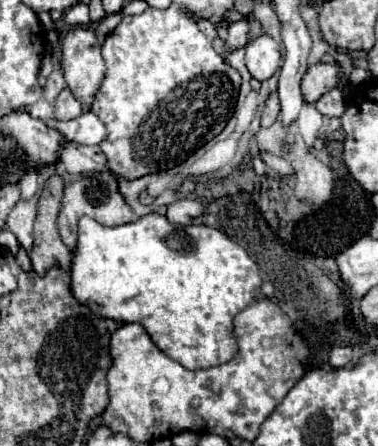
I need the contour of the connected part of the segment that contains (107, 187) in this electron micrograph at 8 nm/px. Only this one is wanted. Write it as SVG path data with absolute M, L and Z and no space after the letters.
M104 169L104 171L96 171L96 173L88 173L82 175L82 179L68 183L64 187L64 197L62 197L62 207L58 213L58 233L64 241L64 245L68 249L74 249L76 245L76 227L78 227L78 219L82 215L90 215L92 219L96 219L102 225L122 225L128 223L130 217L134 215L132 207L126 203L126 199L122 197L122 193L118 191L118 177Z

